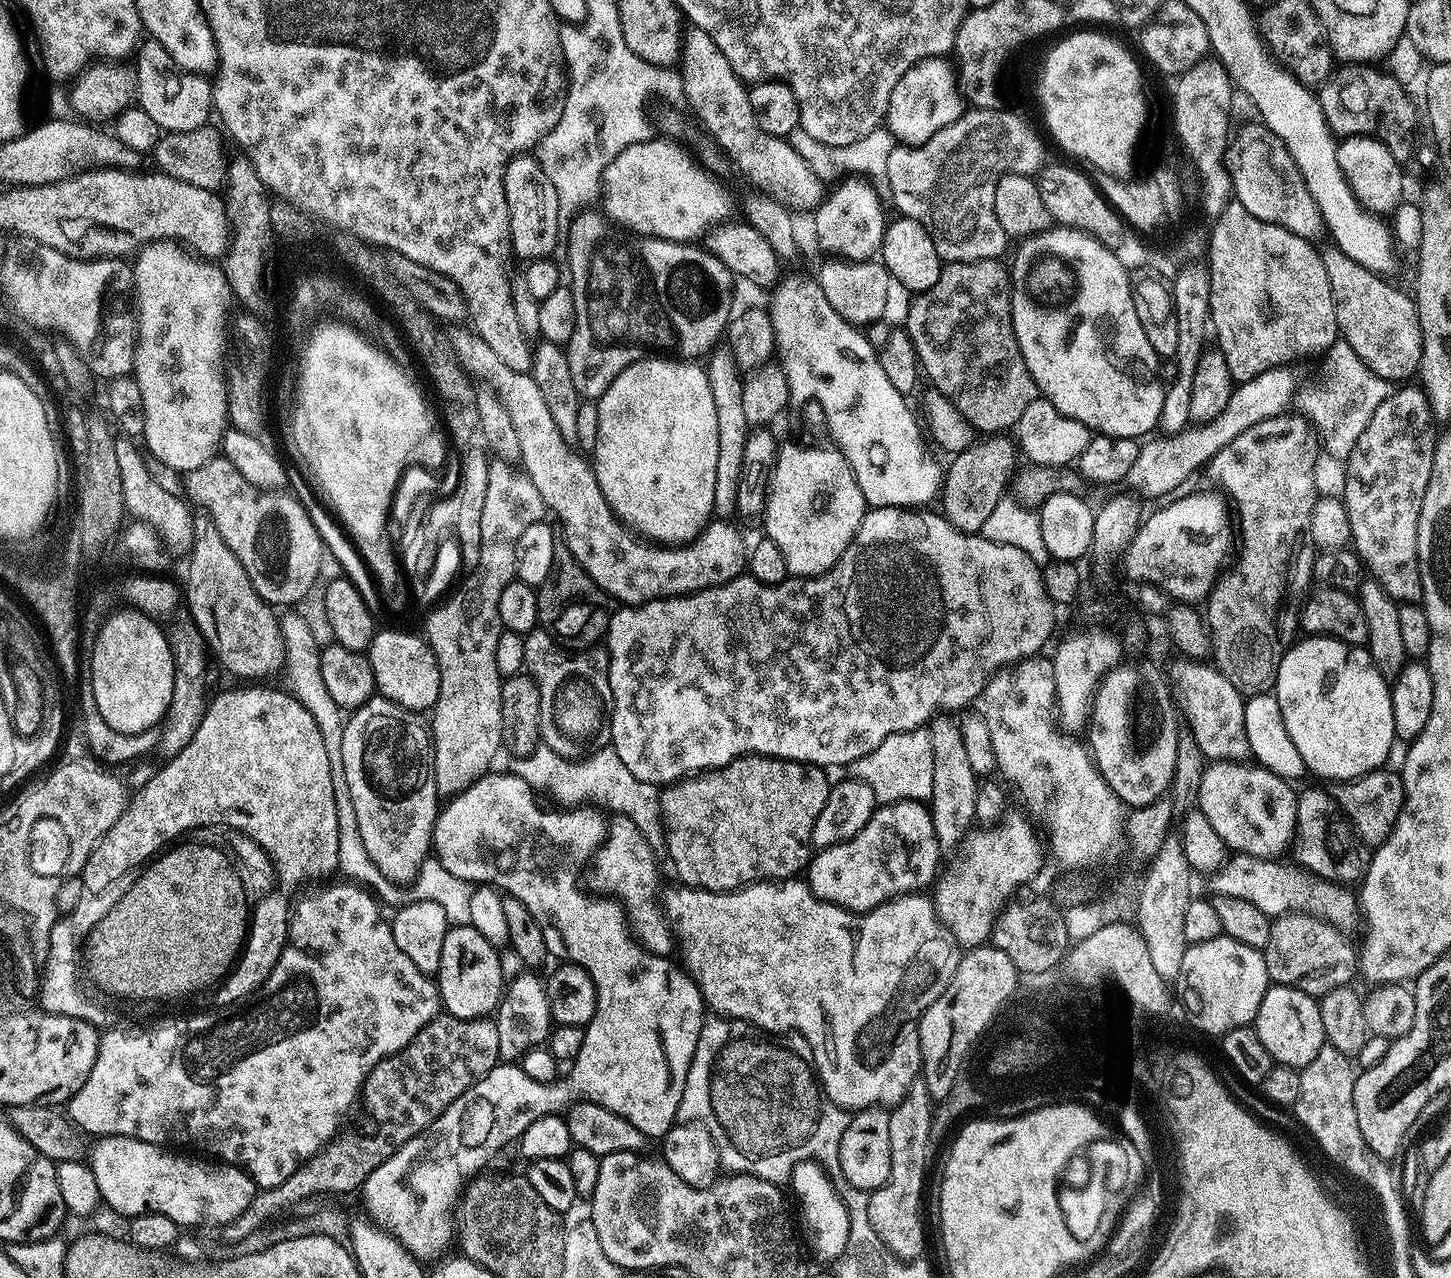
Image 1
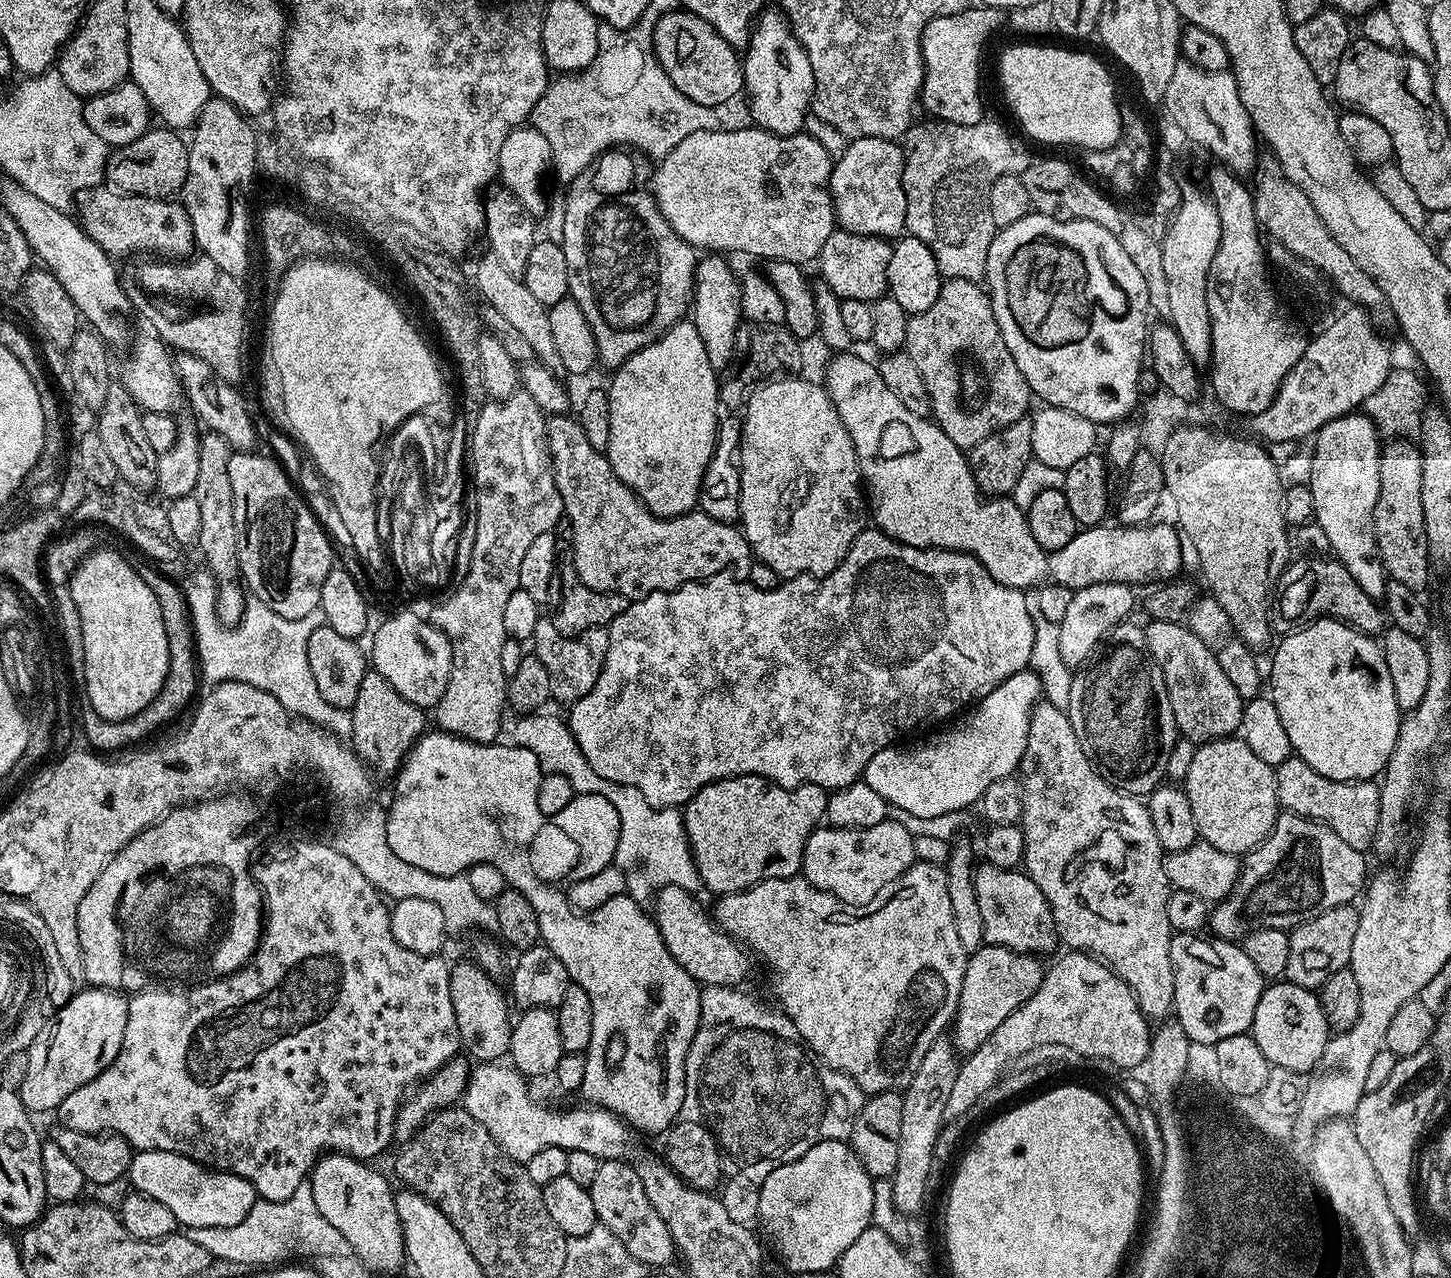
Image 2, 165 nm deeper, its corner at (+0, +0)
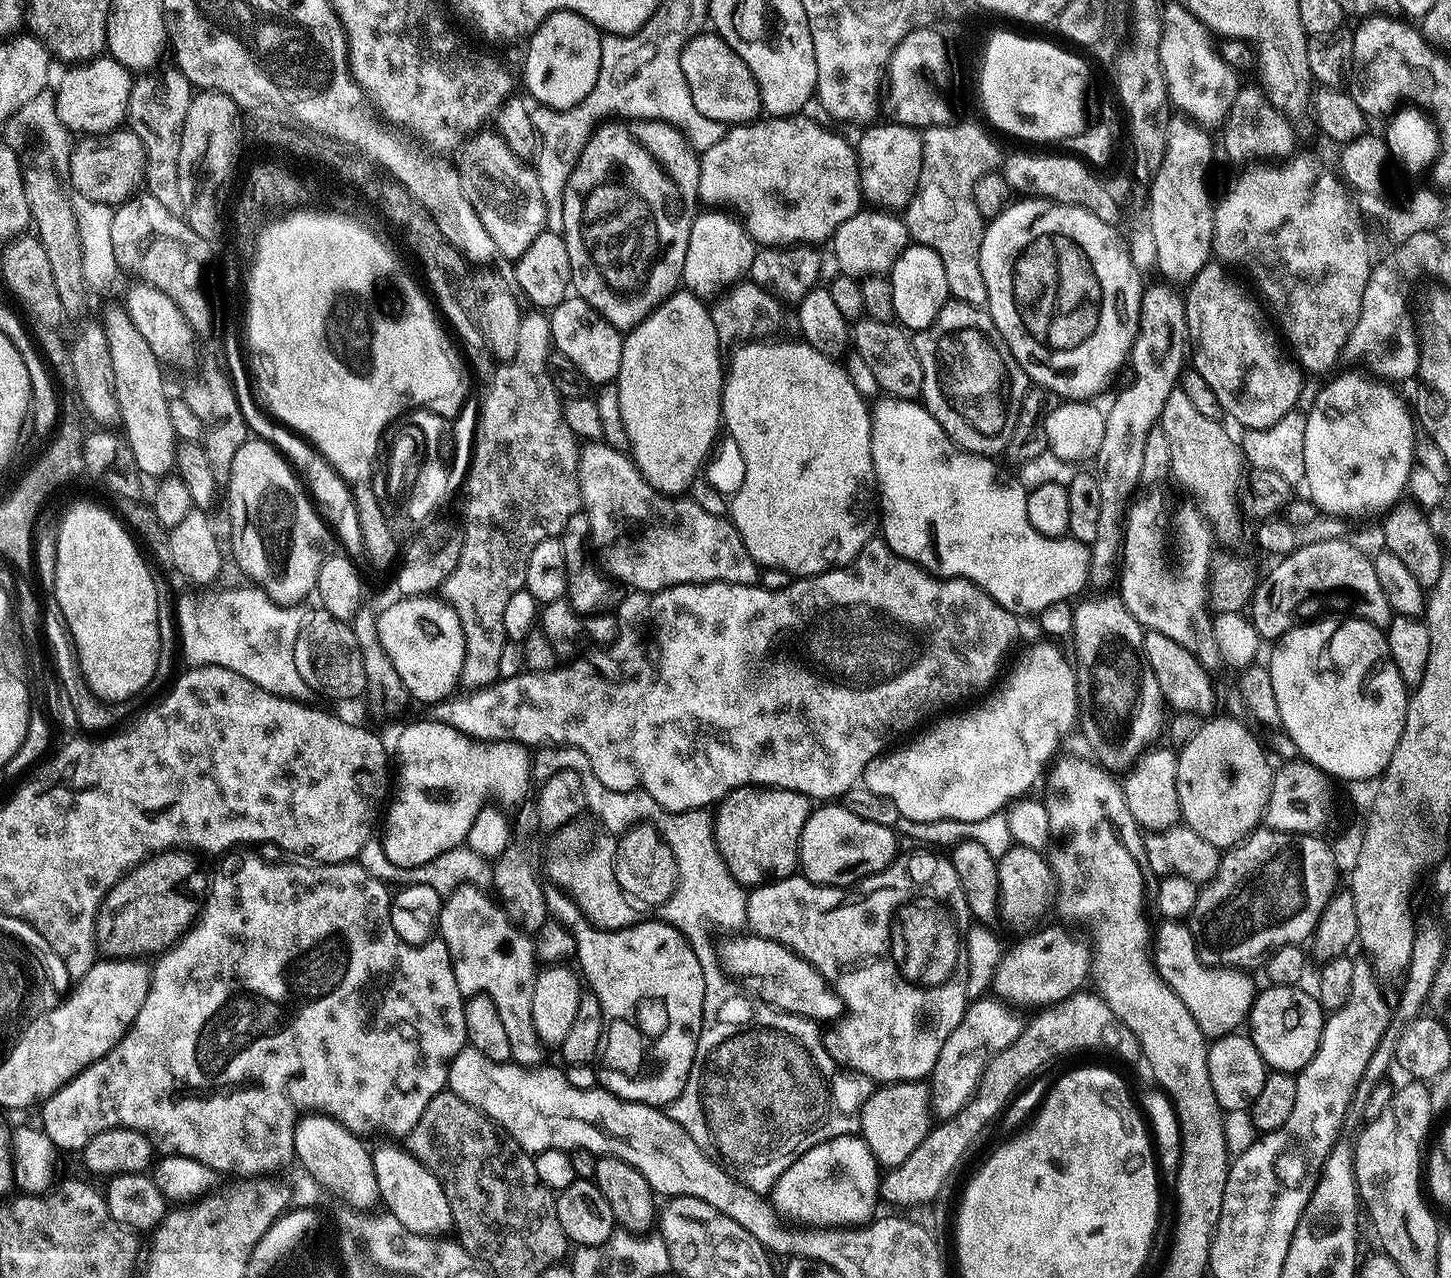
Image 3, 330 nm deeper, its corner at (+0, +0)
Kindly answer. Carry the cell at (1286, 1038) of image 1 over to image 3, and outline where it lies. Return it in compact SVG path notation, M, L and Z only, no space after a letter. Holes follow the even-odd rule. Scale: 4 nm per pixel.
M1277 984L1275 986L1268 986L1268 989L1257 991L1256 999L1252 1001L1252 1011L1250 1013L1250 1035L1254 1046L1258 1050L1258 1054L1262 1054L1265 1064L1269 1069L1277 1072L1290 1072L1297 1074L1303 1070L1320 1045L1322 1038L1322 1030L1324 1029L1324 1022L1326 1013L1320 1007L1319 999L1315 995L1312 996L1308 992L1303 992L1303 987L1288 987L1286 985Z

